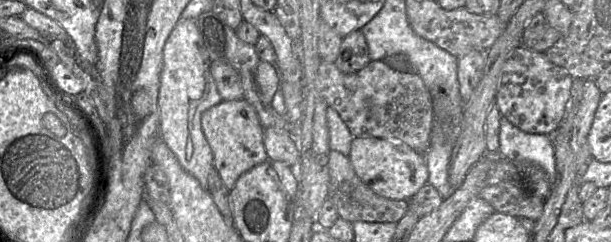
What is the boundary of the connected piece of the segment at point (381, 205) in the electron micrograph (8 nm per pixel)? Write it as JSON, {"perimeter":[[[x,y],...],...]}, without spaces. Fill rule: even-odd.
{"perimeter":[[[331,150],[329,153],[329,192],[328,198],[337,208],[338,216],[350,221],[397,223],[408,210],[407,200],[393,200],[376,194],[355,173],[349,158]]]}

